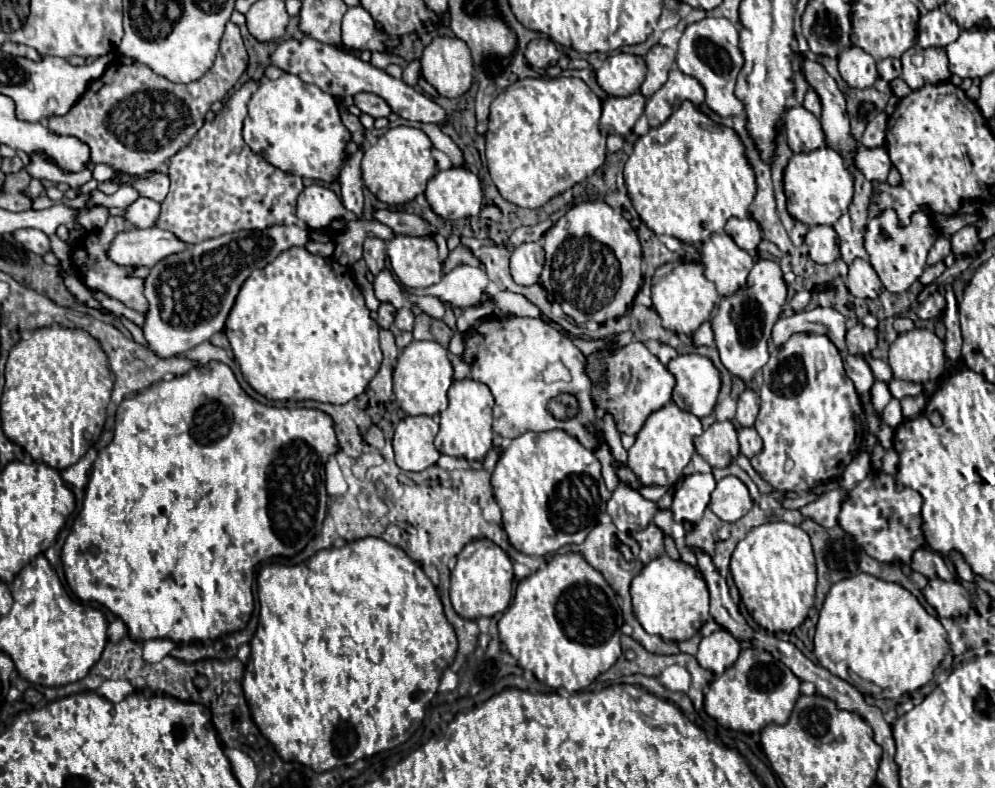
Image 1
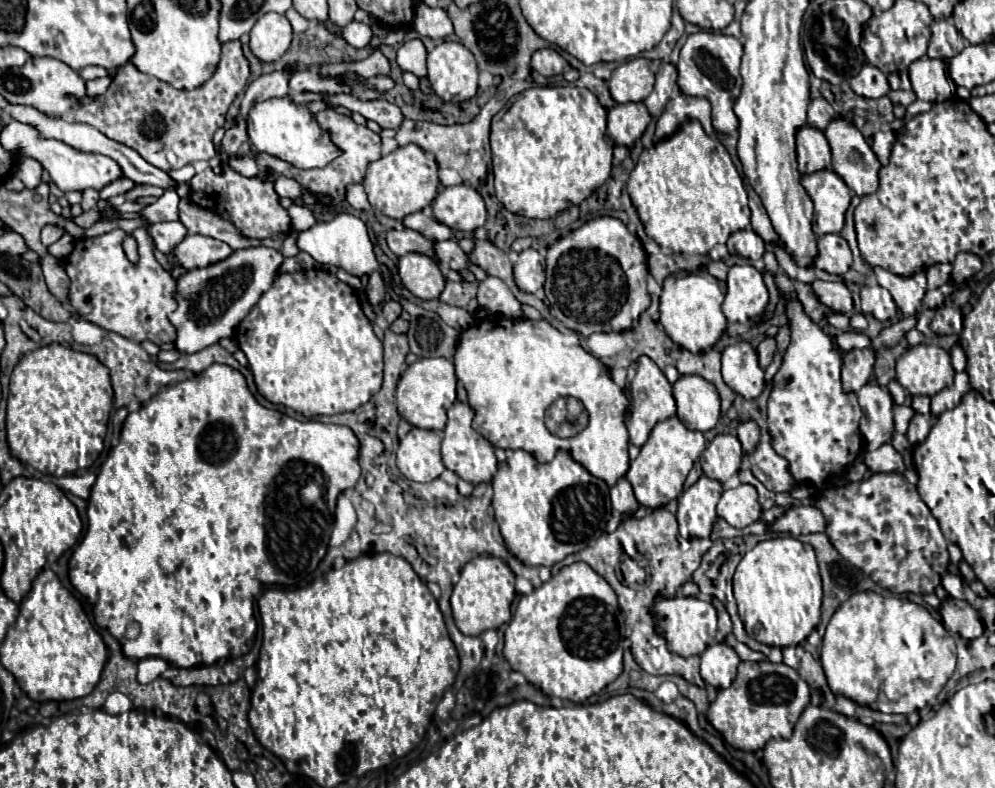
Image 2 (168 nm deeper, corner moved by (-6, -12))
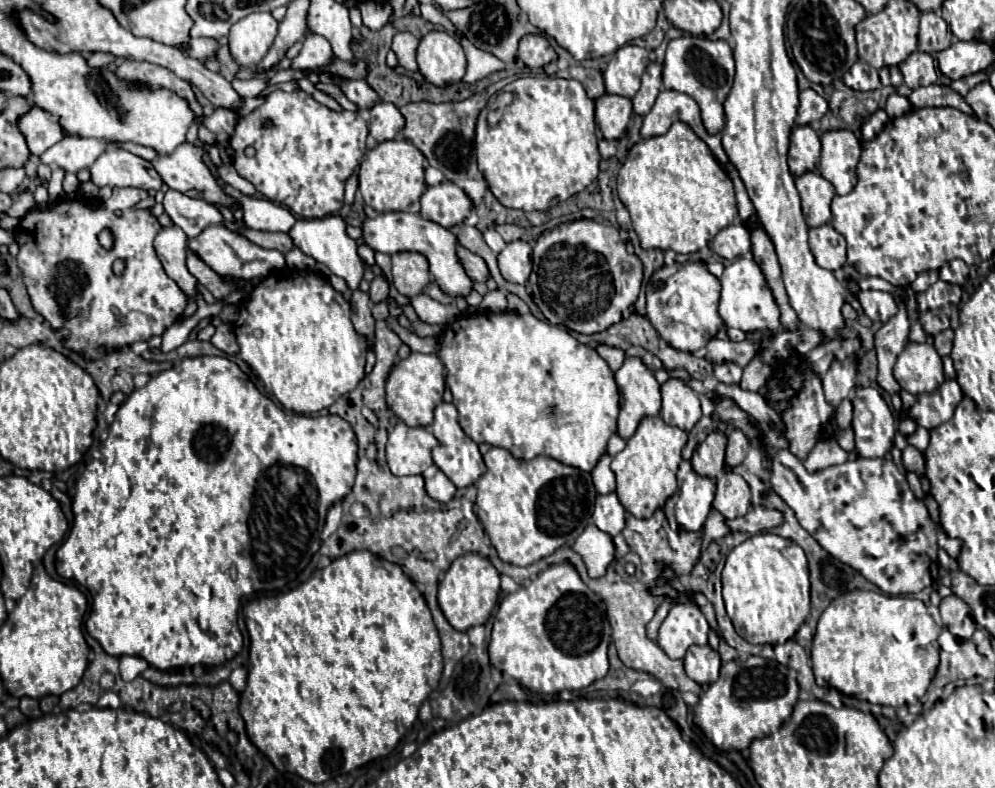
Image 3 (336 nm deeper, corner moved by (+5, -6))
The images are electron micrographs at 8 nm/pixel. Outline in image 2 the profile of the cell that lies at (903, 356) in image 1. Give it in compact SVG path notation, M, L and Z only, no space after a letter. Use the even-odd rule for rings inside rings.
M934 344L910 346L896 364L898 382L910 394L934 396L954 380L950 354Z

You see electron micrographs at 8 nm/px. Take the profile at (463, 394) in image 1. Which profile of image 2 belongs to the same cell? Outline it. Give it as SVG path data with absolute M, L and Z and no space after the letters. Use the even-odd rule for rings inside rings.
M456 402L450 410L448 410L448 422L444 428L444 440L442 440L442 460L444 466L452 472L456 472L462 480L472 482L474 486L480 482L490 482L496 474L496 456L494 456L494 446L484 440L478 432L474 432L474 428L470 426L474 418L474 412L468 404Z

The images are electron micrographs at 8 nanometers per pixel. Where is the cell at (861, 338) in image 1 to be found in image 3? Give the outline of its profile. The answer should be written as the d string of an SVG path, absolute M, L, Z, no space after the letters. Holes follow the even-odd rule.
M845 358L845 360L833 362L829 372L821 378L825 398L837 406L855 388L855 376L857 376L857 360L855 358Z

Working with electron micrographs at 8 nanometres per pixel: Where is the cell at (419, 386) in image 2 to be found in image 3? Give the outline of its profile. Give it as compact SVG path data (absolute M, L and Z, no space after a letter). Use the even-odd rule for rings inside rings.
M411 352L409 358L397 362L387 378L387 406L407 426L429 426L433 422L433 410L443 400L445 390L445 366L437 354Z

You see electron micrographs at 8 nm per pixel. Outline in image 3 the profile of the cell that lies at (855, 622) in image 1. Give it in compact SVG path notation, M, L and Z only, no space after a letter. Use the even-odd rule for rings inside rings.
M857 589L845 592L831 600L817 622L811 648L815 680L823 688L835 688L847 696L855 696L871 704L893 708L911 706L925 694L929 682L937 672L939 634L941 626L935 624L921 600L903 595L892 596L875 590Z

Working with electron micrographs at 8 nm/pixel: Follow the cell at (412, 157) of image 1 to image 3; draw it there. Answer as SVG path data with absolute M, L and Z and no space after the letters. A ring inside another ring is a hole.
M385 140L369 150L359 168L359 192L367 206L377 212L399 212L407 210L409 204L417 202L425 190L425 156L409 140Z

